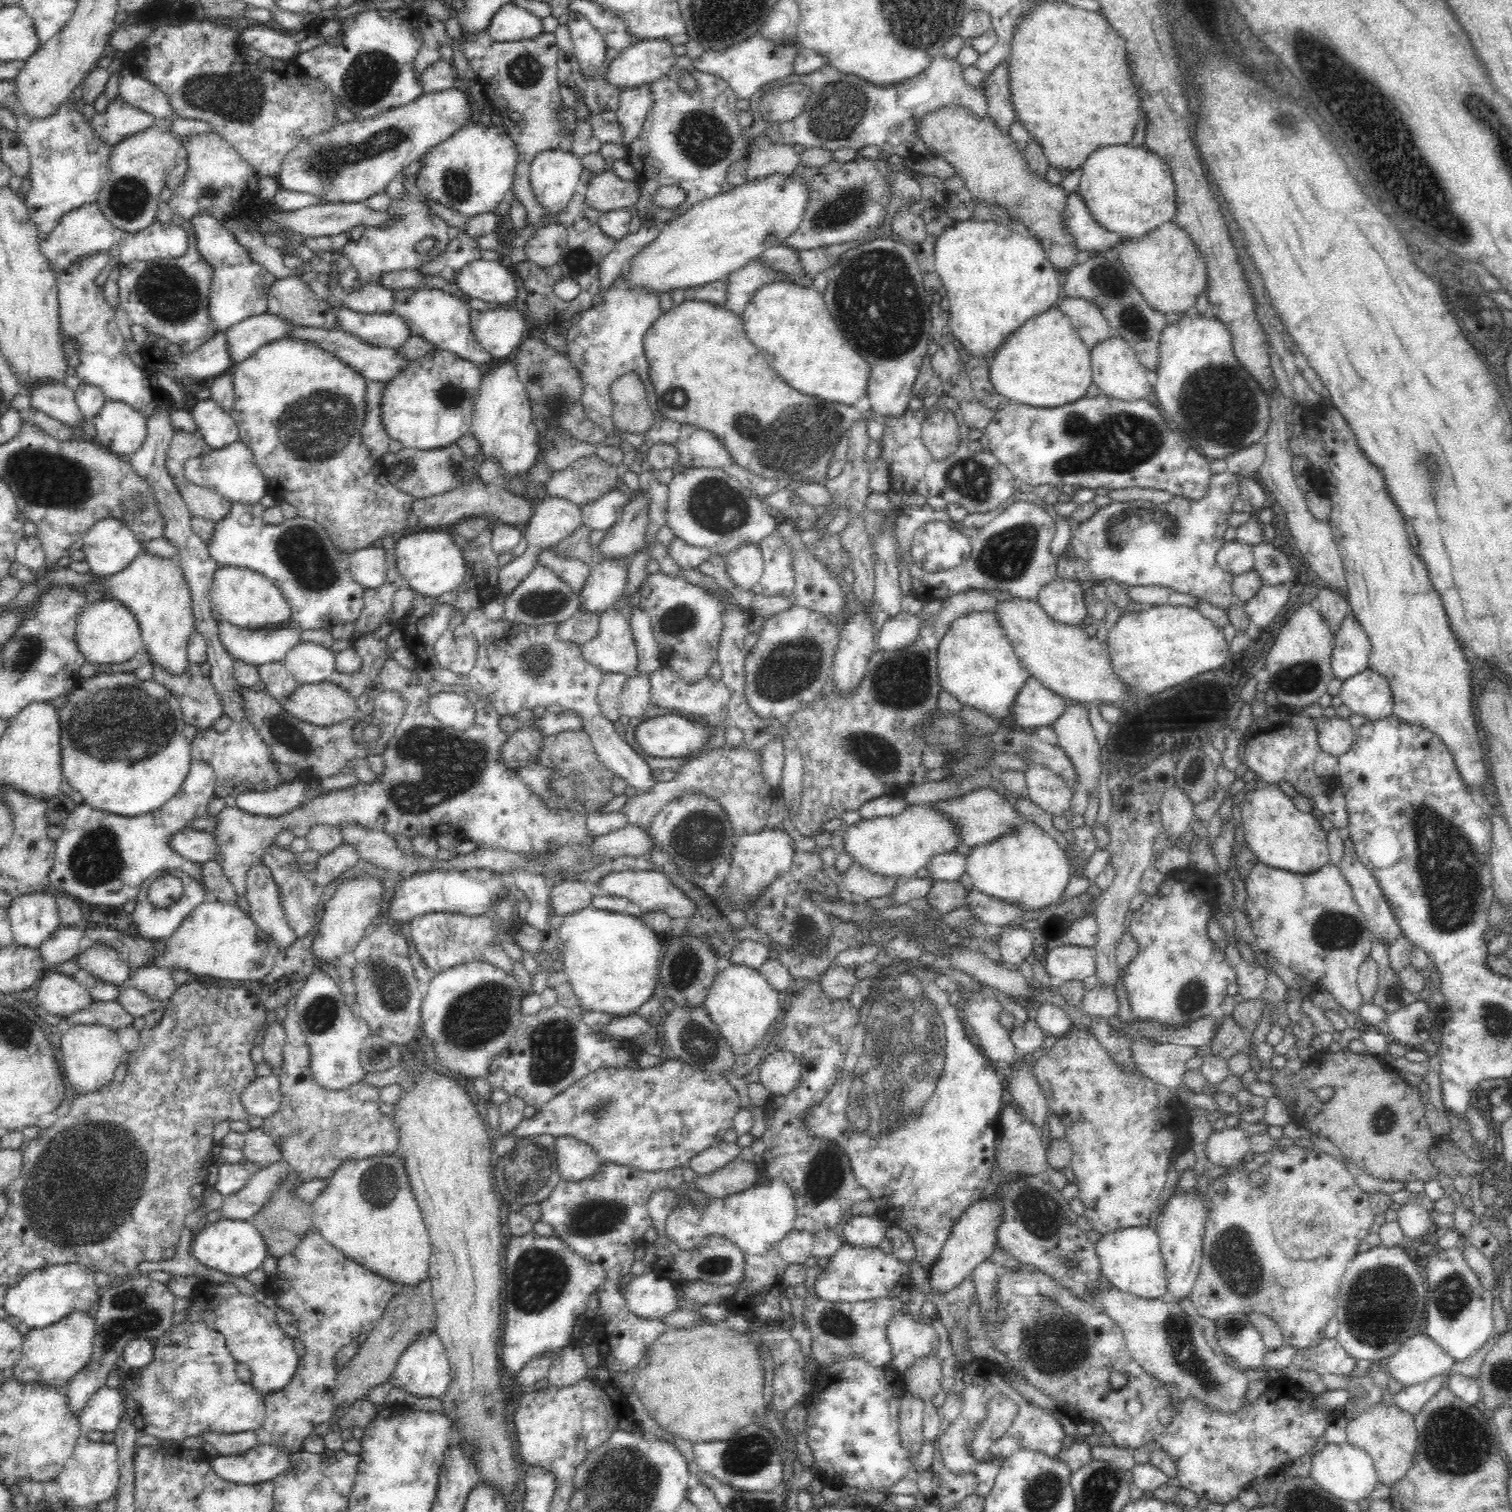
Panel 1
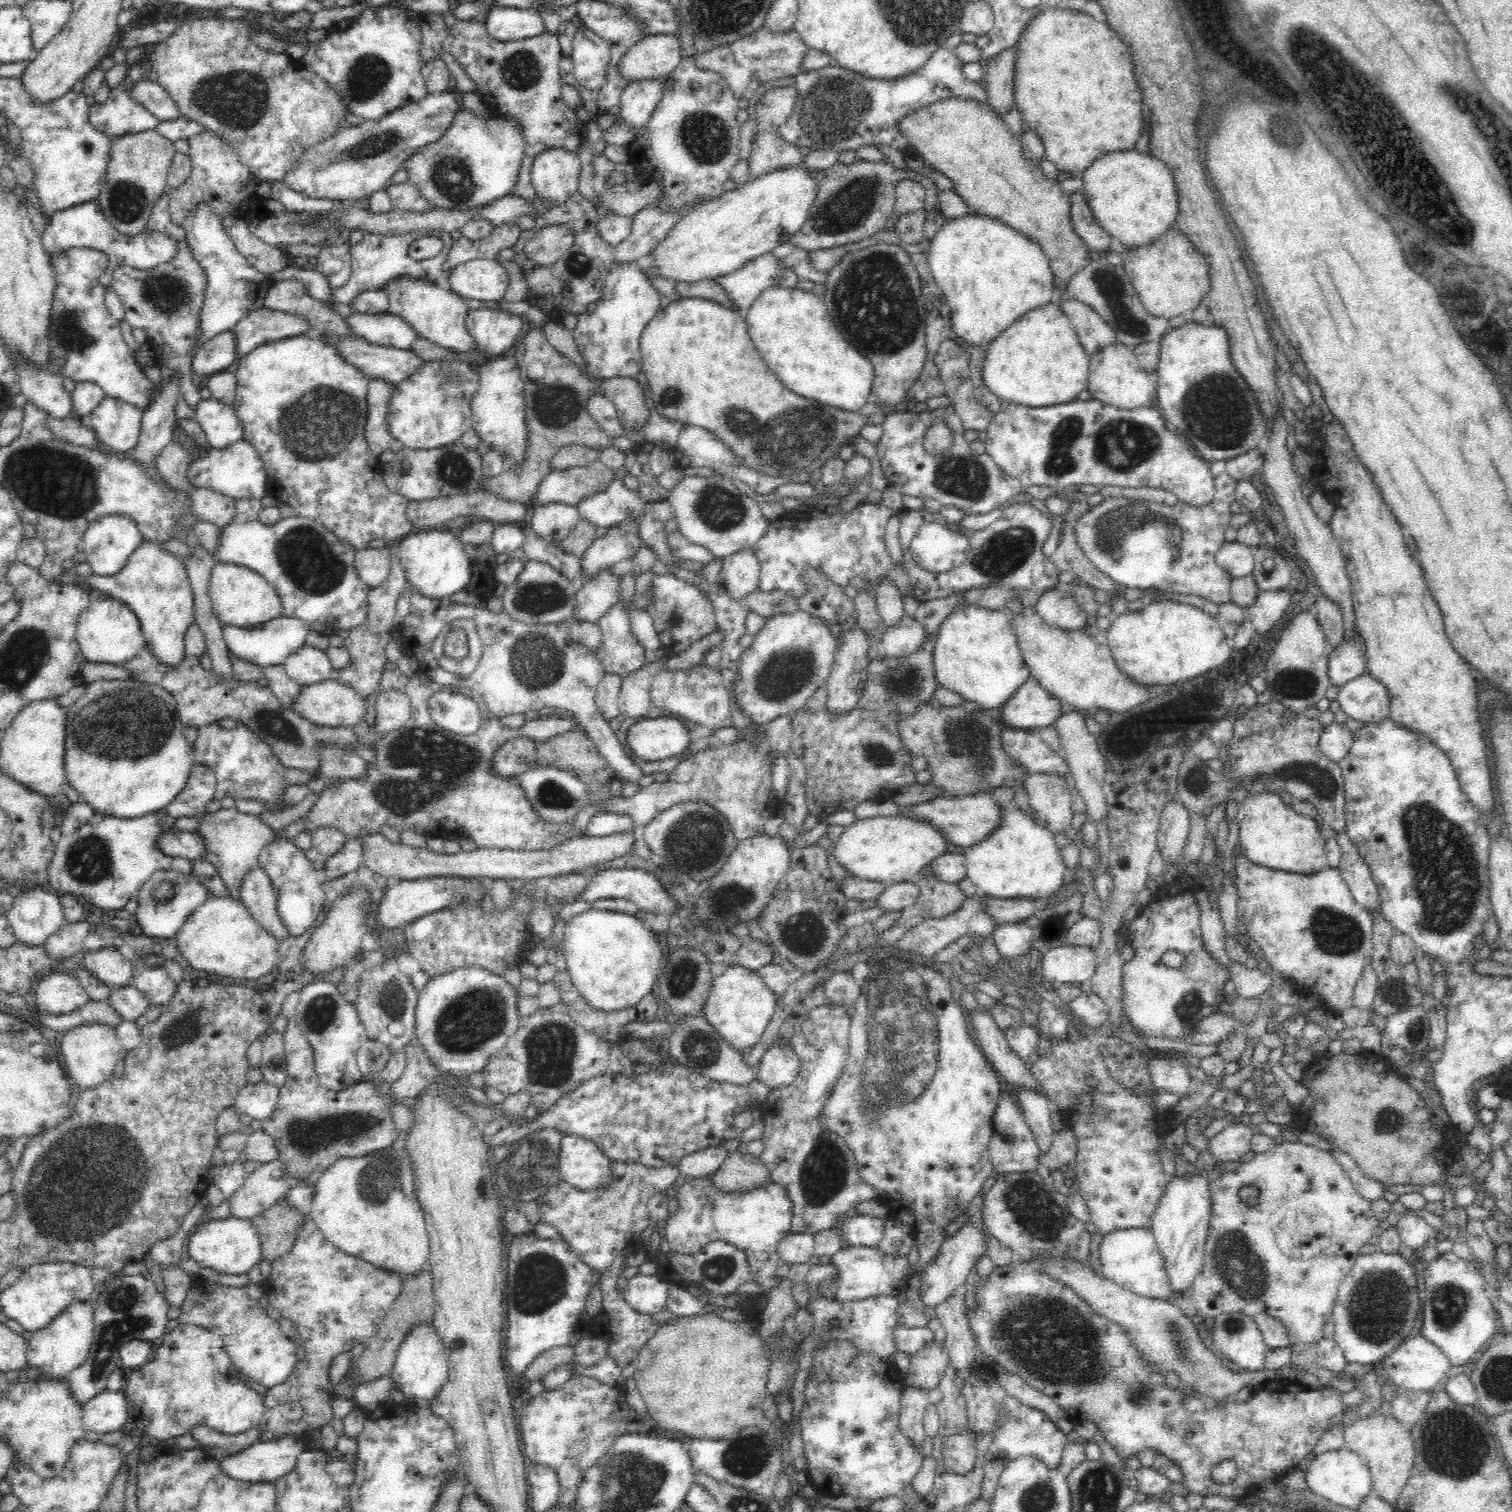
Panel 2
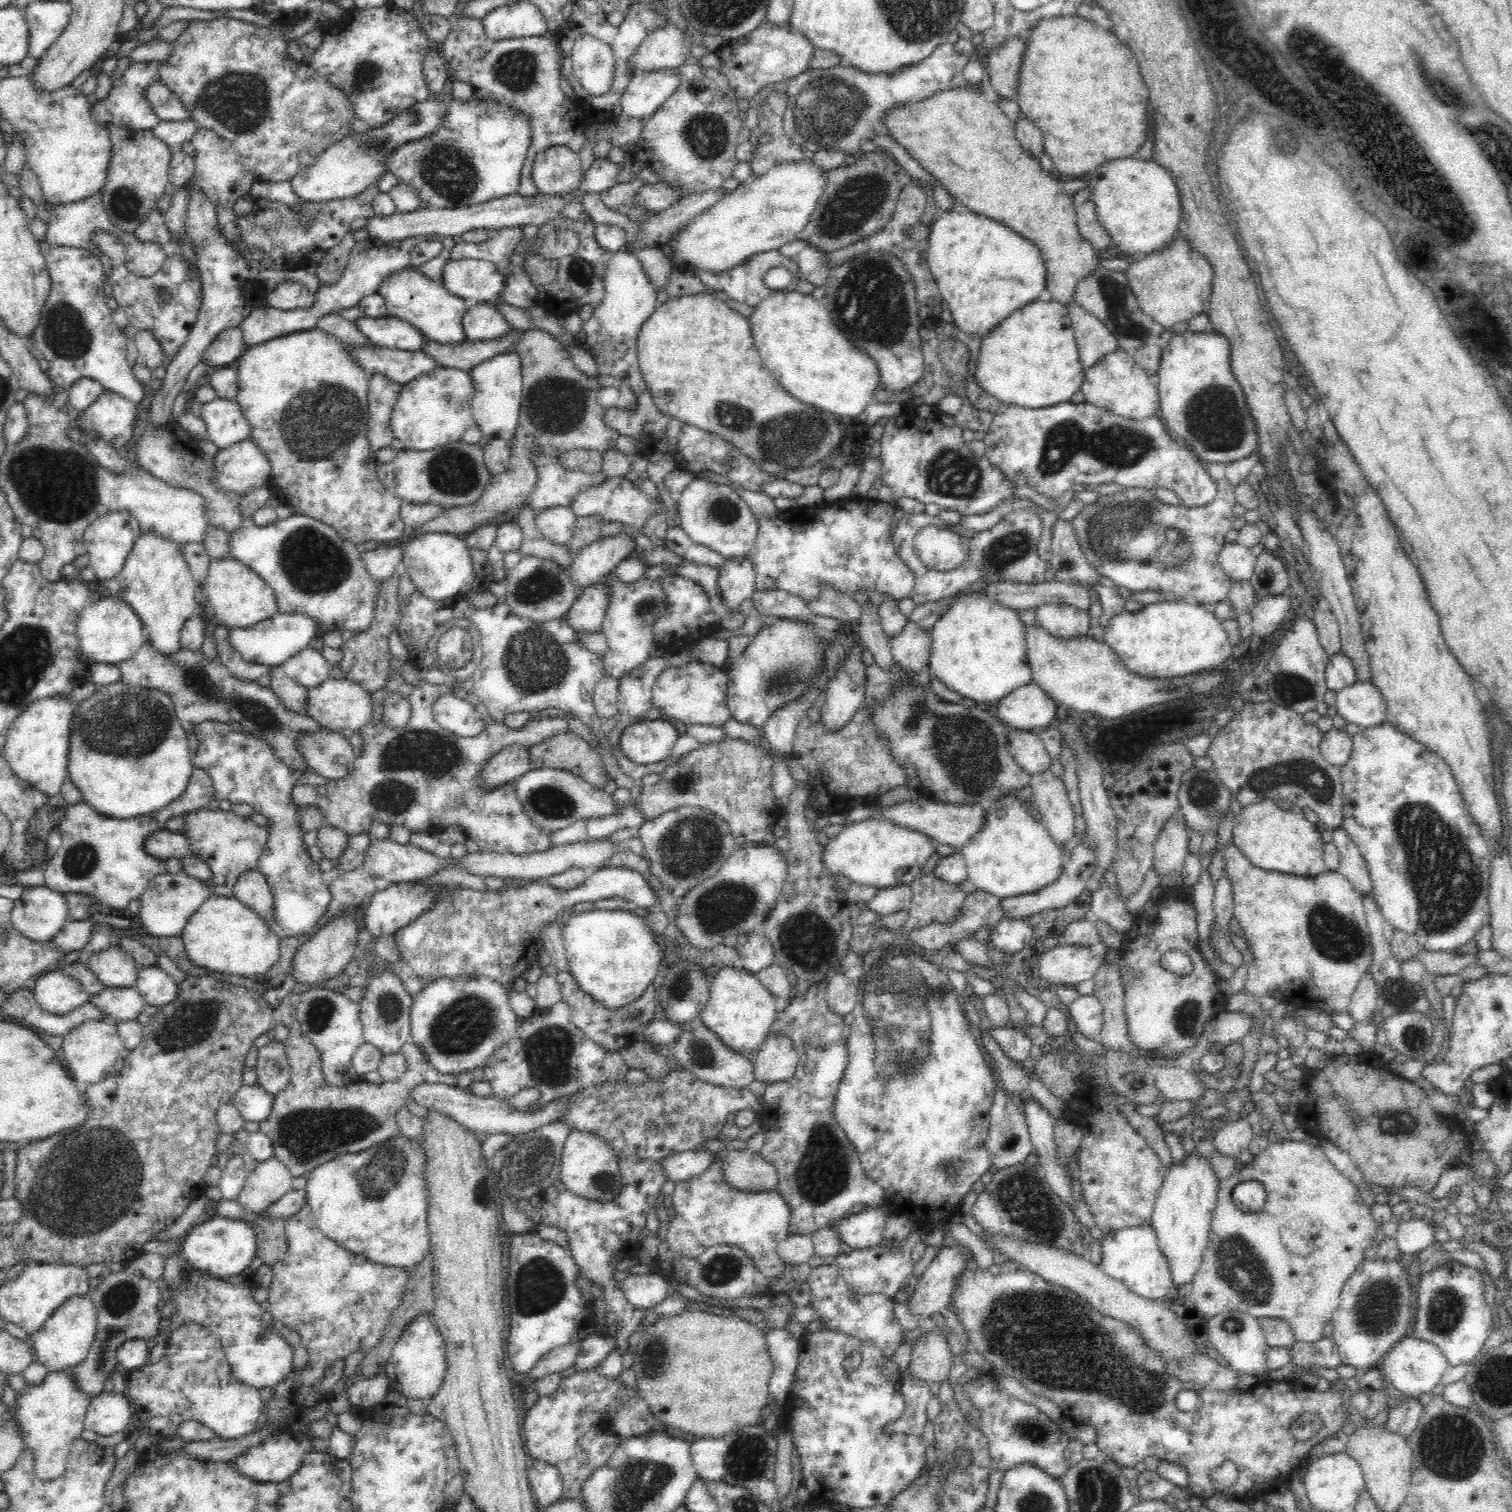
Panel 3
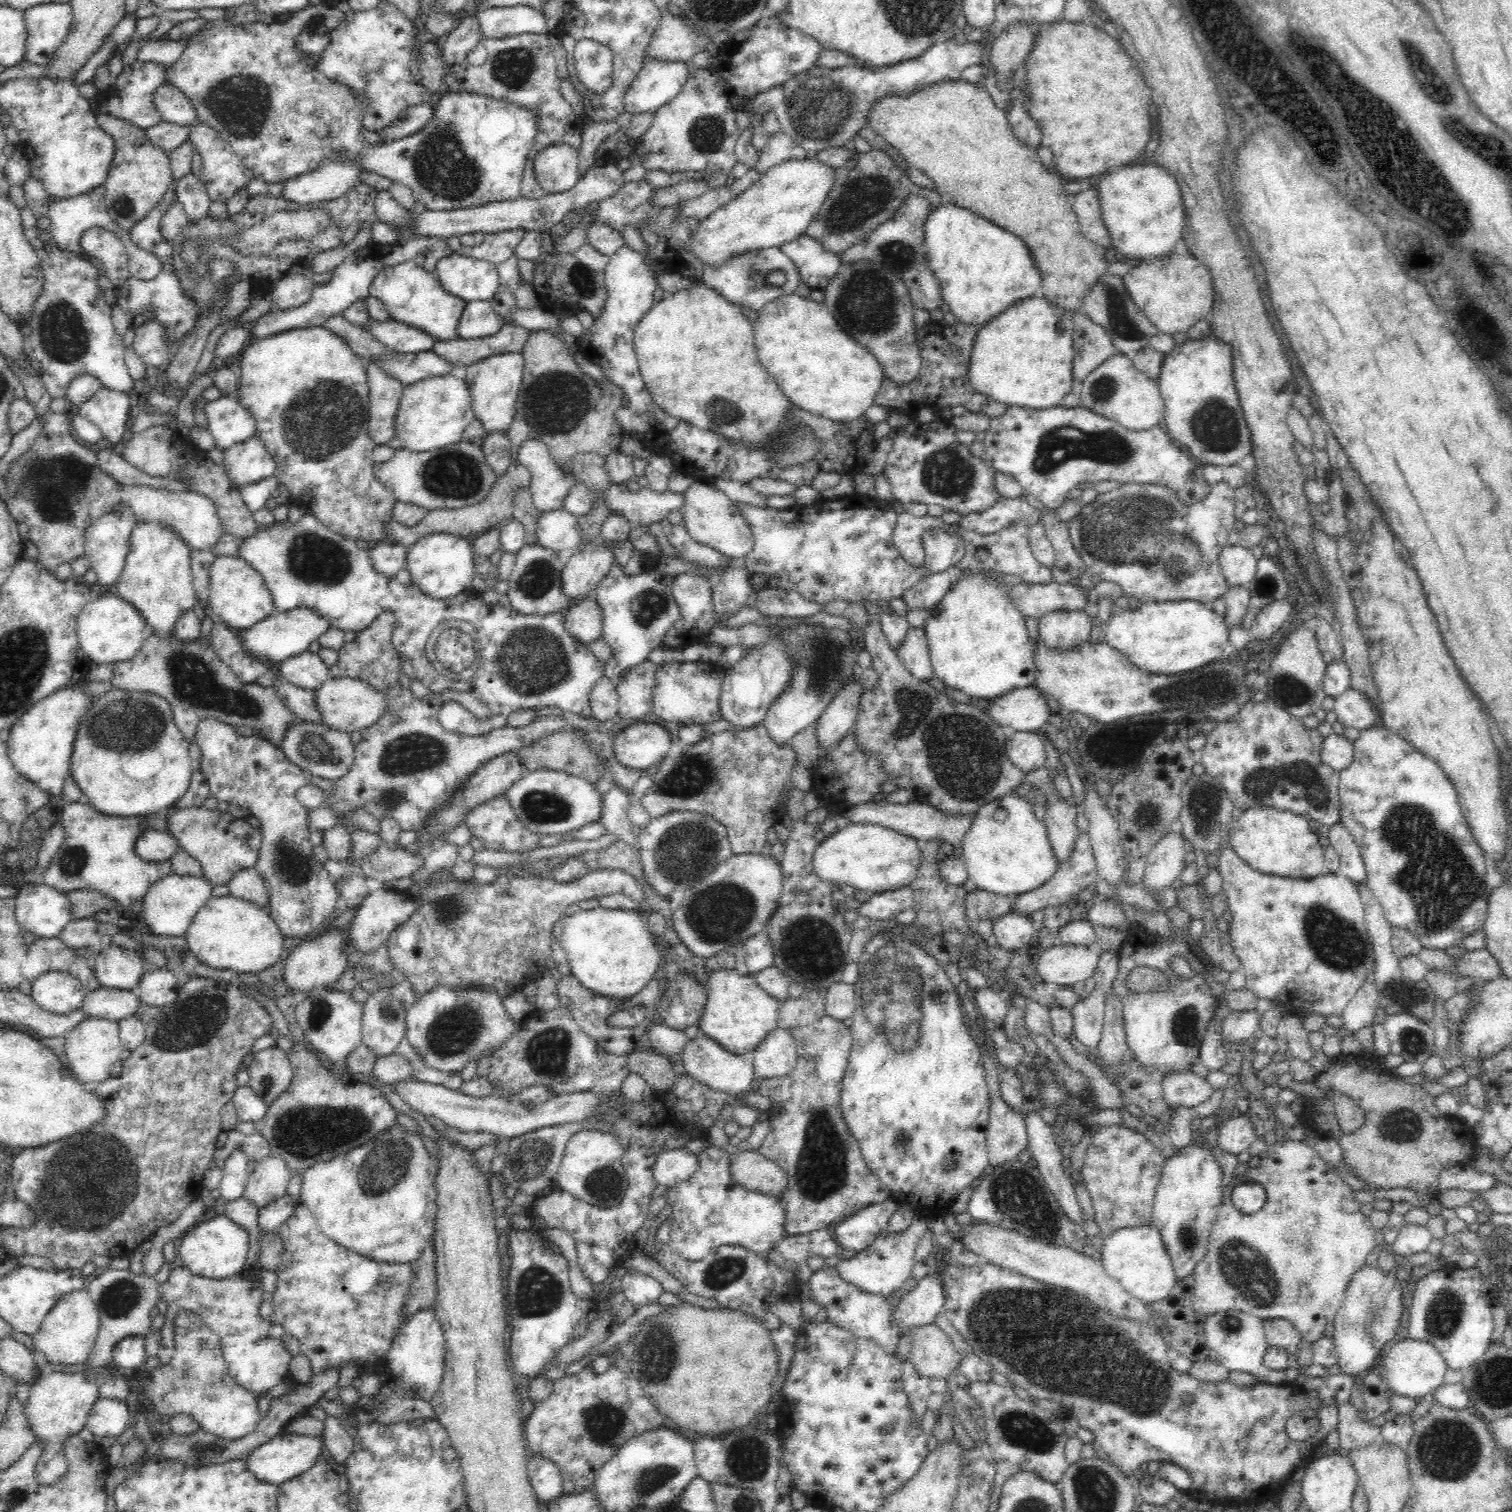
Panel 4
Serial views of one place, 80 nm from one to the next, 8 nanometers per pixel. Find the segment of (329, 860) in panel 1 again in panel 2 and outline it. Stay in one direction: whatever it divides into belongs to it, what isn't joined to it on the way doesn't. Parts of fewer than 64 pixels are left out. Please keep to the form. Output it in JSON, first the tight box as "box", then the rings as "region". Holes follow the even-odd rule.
{"box":[321,838,364,880],"region":[[[348,838],[346,844],[326,860],[326,877],[321,877],[322,880],[339,878],[362,866],[364,860],[363,852],[364,843],[362,843],[362,838]]]}

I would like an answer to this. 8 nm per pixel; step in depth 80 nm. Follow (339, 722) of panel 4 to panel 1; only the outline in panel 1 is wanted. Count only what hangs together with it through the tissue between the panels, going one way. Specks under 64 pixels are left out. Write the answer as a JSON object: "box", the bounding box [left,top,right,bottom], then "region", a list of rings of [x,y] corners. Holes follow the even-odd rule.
{"box":[281,680,359,726],"region":[[[330,680],[298,685],[281,706],[290,715],[316,726],[344,722],[359,710],[357,699]]]}

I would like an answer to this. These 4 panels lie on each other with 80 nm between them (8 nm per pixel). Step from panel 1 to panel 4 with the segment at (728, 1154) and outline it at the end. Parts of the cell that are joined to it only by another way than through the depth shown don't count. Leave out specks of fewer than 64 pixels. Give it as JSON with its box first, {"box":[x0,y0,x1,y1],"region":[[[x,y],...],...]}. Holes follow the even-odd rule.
{"box":[651,1147,698,1187],"region":[[[683,1147],[664,1149],[656,1154],[651,1169],[656,1186],[672,1187],[688,1180],[698,1170],[698,1159]]]}

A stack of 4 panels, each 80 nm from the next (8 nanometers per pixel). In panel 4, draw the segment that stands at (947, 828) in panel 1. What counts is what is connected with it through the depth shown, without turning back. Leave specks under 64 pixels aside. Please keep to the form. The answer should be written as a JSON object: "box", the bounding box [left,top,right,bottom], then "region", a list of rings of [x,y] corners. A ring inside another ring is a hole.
{"box":[810,823,921,894],"region":[[[849,823],[845,828],[838,829],[835,834],[826,835],[823,838],[816,846],[814,855],[810,858],[810,864],[814,866],[815,876],[823,882],[838,887],[845,884],[873,894],[909,886],[916,879],[921,864],[920,854],[920,844],[914,838],[903,836],[895,830],[876,824]]]}

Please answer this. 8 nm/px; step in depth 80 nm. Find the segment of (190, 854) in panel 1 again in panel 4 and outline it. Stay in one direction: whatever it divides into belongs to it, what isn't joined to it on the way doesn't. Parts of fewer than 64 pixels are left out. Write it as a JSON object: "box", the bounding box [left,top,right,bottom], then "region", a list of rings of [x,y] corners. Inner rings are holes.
{"box":[134,831,181,862],"region":[[[145,831],[134,846],[136,855],[148,862],[167,861],[181,849],[179,843],[168,832]]]}

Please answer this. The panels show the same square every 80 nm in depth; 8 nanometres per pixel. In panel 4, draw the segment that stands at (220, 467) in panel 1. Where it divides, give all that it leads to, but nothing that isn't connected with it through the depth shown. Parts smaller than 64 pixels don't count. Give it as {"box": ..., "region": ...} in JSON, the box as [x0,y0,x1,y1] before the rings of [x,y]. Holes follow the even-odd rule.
{"box":[223,434,276,487],"region":[[[255,434],[224,451],[223,470],[238,487],[266,479],[276,474],[276,468],[272,455]]]}

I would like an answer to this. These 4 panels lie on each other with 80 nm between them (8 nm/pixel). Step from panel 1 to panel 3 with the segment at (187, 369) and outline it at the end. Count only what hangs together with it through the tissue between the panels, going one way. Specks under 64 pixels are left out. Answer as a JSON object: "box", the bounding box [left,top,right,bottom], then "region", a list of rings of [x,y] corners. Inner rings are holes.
{"box":[204,328,246,369],"region":[[[228,328],[219,333],[219,336],[210,344],[204,352],[204,364],[208,364],[207,369],[222,369],[225,365],[232,364],[238,359],[246,347],[243,342],[242,332],[239,328]]]}

